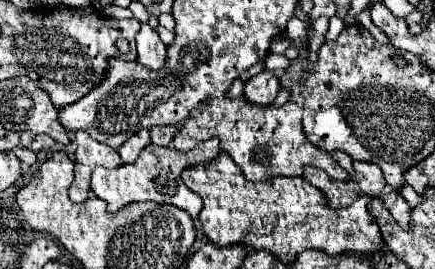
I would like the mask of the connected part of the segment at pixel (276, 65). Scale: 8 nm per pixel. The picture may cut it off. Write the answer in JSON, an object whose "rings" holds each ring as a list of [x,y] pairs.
{"rings":[[[269,53],[265,57],[265,69],[269,69],[269,73],[275,73],[277,77],[283,77],[283,73],[287,73],[287,67],[289,65],[291,65],[291,61],[285,55]]]}

